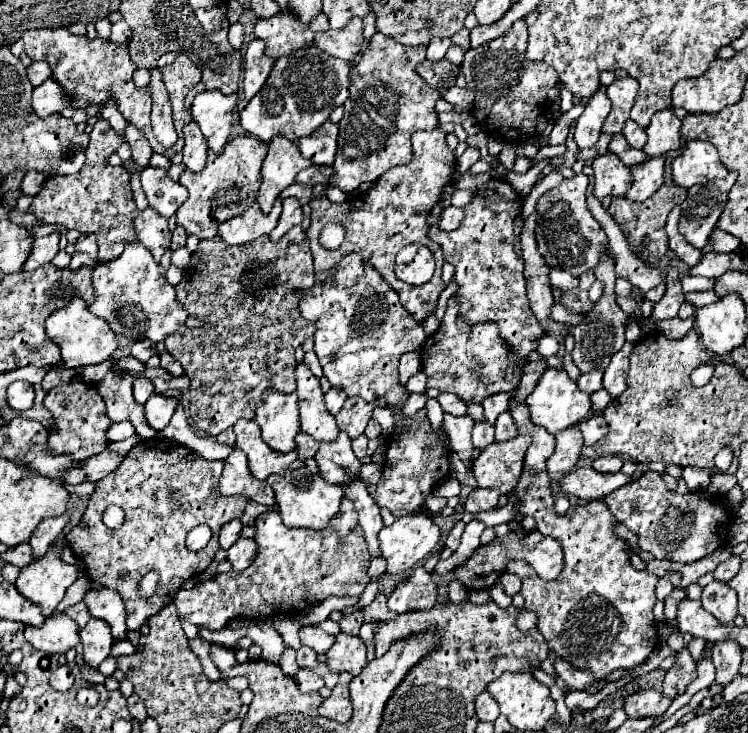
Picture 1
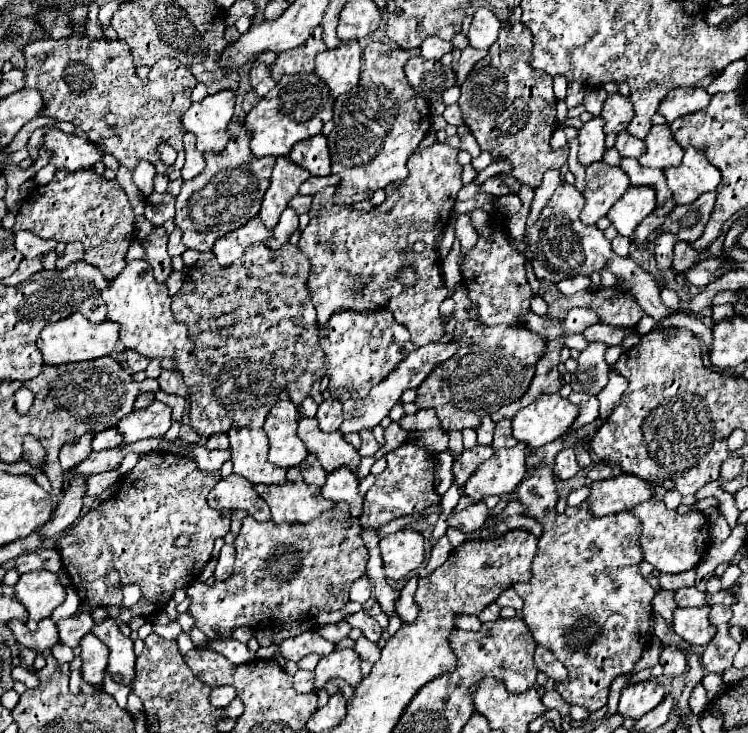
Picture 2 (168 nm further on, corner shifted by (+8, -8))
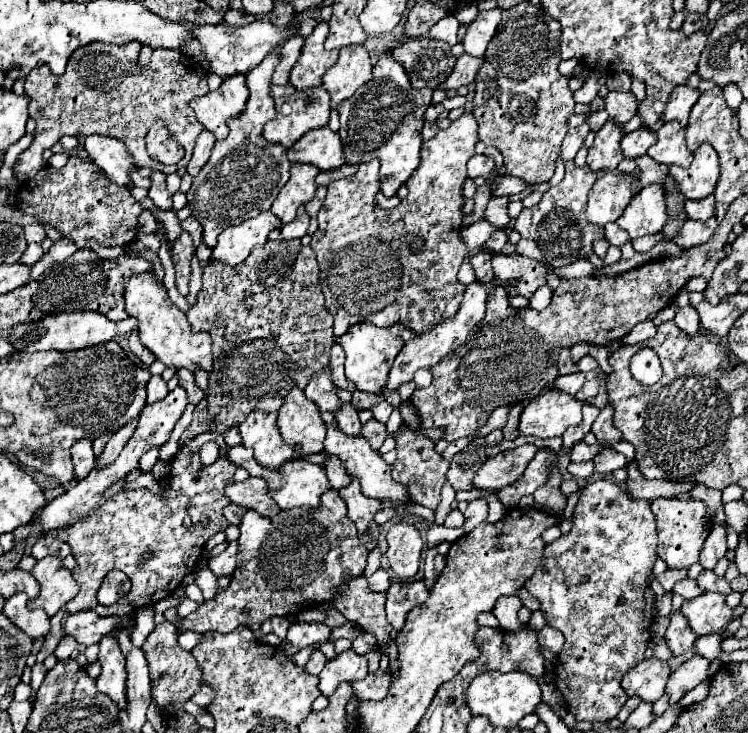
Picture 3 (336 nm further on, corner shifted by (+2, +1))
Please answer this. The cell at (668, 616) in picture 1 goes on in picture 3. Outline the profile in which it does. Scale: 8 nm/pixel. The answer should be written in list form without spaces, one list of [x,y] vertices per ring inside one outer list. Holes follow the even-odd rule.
[[[704,571],[696,581],[698,581],[700,589],[704,589],[704,591],[716,591],[722,595],[728,595],[732,591],[730,583],[724,577],[718,577],[714,571]]]

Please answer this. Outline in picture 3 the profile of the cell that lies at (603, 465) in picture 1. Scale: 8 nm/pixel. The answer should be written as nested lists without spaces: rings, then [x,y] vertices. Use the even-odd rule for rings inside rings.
[[[600,449],[600,453],[592,461],[594,461],[594,469],[600,473],[612,473],[628,463],[622,453],[616,453],[612,449]]]

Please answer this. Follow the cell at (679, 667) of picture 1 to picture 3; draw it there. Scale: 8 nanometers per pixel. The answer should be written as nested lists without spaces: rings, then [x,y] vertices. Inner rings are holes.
[[[676,611],[670,615],[670,627],[668,627],[664,639],[666,639],[666,645],[670,647],[672,655],[680,657],[694,647],[698,635],[686,625],[686,619],[682,617],[682,613]]]

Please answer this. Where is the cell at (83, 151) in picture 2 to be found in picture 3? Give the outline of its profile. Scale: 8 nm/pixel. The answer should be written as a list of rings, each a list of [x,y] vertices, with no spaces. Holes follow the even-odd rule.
[[[88,135],[84,141],[84,149],[88,151],[90,159],[110,177],[110,181],[118,185],[128,185],[128,171],[134,165],[132,157],[128,155],[122,141],[102,135]]]

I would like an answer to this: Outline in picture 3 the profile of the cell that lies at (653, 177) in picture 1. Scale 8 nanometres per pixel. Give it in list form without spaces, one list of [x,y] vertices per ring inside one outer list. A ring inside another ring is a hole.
[[[648,185],[632,197],[620,219],[616,221],[630,239],[644,235],[654,235],[662,229],[666,221],[666,201],[662,201],[662,189],[658,185]]]

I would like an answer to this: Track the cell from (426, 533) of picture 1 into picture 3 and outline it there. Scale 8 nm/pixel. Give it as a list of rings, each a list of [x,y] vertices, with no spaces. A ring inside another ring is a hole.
[[[398,523],[392,525],[388,535],[388,563],[398,579],[410,579],[418,573],[420,555],[422,555],[422,539],[414,525]]]

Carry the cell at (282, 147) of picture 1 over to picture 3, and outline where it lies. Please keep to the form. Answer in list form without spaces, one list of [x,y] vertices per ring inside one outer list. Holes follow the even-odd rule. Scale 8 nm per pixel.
[[[292,163],[290,167],[290,179],[280,189],[278,197],[274,199],[270,211],[280,217],[282,223],[290,223],[296,217],[298,205],[304,205],[314,197],[316,183],[314,177],[318,175],[318,167],[306,165],[306,163]]]

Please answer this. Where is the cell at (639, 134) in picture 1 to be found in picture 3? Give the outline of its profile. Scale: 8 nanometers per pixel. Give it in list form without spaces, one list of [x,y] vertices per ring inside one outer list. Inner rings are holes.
[[[640,127],[638,131],[628,133],[628,135],[622,137],[622,153],[628,159],[640,157],[654,145],[654,141],[656,141],[656,133],[646,129],[646,127]]]

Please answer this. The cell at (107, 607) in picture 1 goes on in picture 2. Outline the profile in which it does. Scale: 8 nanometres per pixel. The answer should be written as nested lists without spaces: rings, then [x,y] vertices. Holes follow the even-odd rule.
[[[108,618],[102,624],[96,624],[92,634],[110,648],[108,674],[110,676],[120,676],[122,684],[130,688],[132,682],[134,682],[134,672],[136,672],[134,670],[134,662],[136,662],[134,642],[118,630],[118,626],[114,624],[112,618]]]

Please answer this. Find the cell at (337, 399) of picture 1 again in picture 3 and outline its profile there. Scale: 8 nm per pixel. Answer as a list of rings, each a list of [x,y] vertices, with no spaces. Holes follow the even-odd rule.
[[[342,401],[340,407],[338,407],[338,411],[334,413],[334,417],[336,417],[338,427],[342,427],[342,431],[346,435],[360,435],[360,427],[362,425],[358,421],[358,411],[356,411],[356,407],[352,403]]]

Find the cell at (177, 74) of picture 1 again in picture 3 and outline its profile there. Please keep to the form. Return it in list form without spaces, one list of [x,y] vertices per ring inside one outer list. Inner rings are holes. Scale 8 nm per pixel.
[[[92,41],[78,47],[70,55],[62,75],[50,73],[48,65],[34,67],[28,73],[24,91],[30,95],[30,117],[36,121],[36,131],[32,145],[16,159],[12,167],[16,179],[26,181],[34,177],[38,169],[44,167],[42,151],[50,149],[62,135],[88,137],[90,133],[96,133],[114,137],[126,145],[138,167],[158,169],[166,175],[188,165],[194,141],[204,129],[188,103],[196,95],[204,95],[208,91],[206,69],[200,63],[190,61],[188,55],[178,53],[178,49],[156,49],[150,71],[138,71],[138,53],[138,41],[128,41],[126,45]],[[158,119],[168,125],[170,137],[186,149],[186,155],[176,165],[164,165],[152,159],[146,151],[146,133]]]

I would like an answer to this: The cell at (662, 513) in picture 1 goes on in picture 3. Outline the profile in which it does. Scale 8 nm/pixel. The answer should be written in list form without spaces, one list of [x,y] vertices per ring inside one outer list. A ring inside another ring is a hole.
[[[654,499],[652,513],[656,515],[656,529],[658,529],[658,557],[670,569],[690,567],[698,561],[702,545],[712,529],[712,521],[708,515],[708,507],[704,501],[696,499]]]

